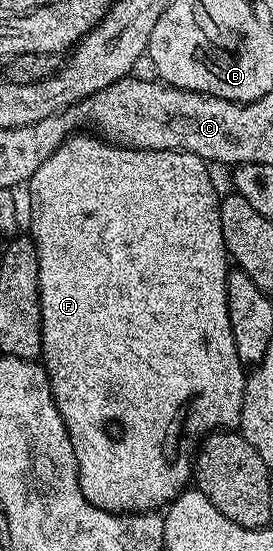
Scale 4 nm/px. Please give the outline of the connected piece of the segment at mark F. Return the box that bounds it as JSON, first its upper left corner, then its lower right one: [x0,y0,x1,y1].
[26,135,246,513]

